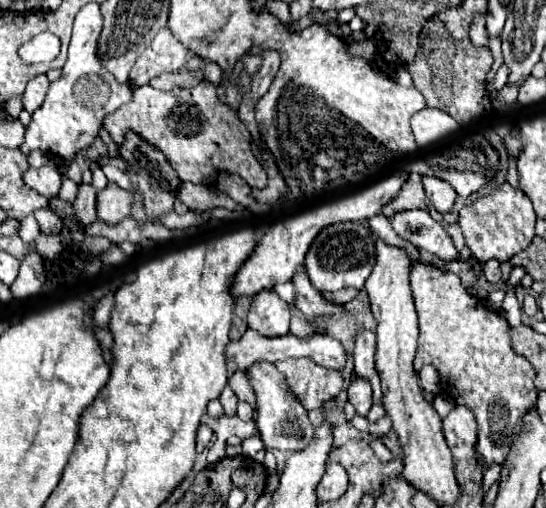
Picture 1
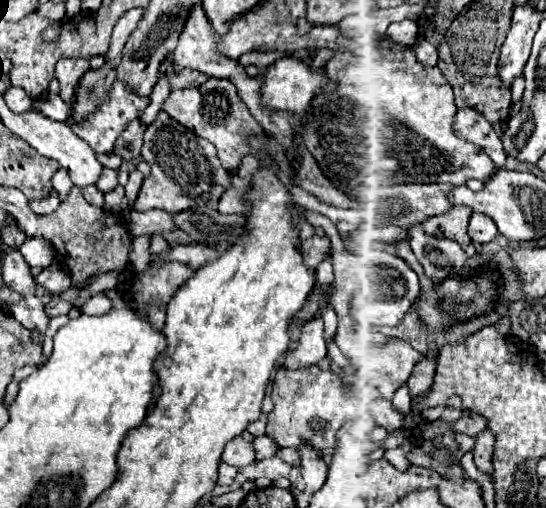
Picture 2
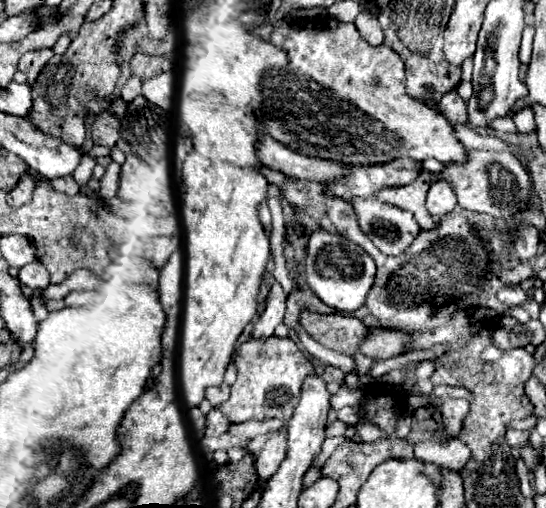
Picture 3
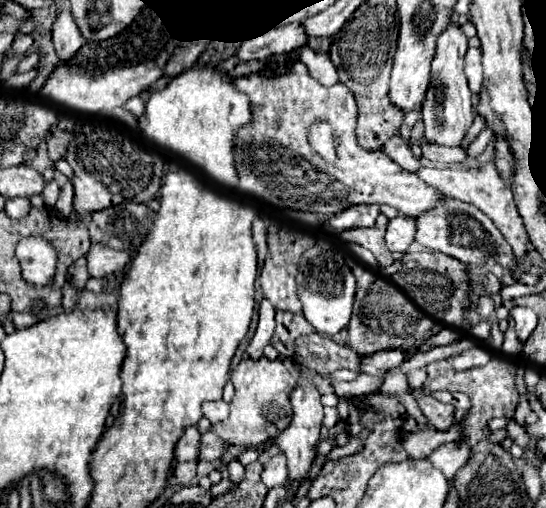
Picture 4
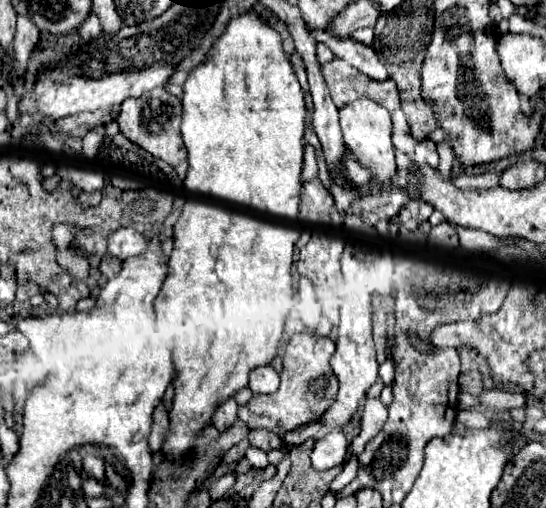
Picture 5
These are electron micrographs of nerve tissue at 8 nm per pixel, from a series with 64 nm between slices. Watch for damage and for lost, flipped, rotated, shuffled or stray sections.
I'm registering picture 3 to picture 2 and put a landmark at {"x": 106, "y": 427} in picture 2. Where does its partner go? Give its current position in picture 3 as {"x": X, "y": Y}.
{"x": 99, "y": 404}

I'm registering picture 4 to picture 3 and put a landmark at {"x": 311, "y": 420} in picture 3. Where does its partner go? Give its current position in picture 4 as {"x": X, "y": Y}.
{"x": 307, "y": 437}

